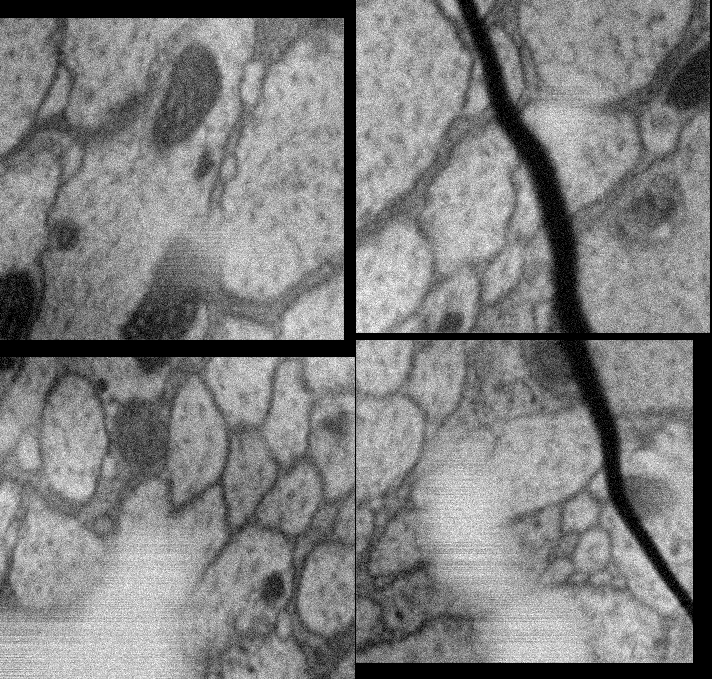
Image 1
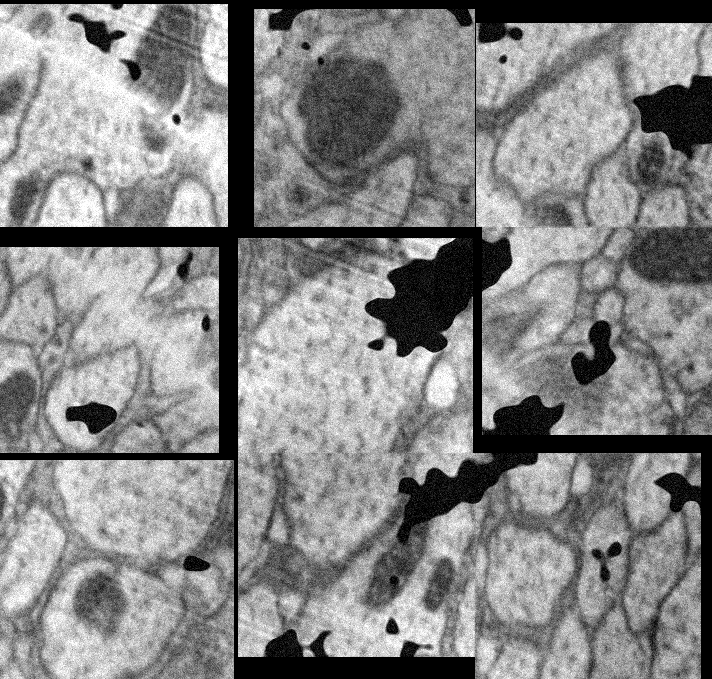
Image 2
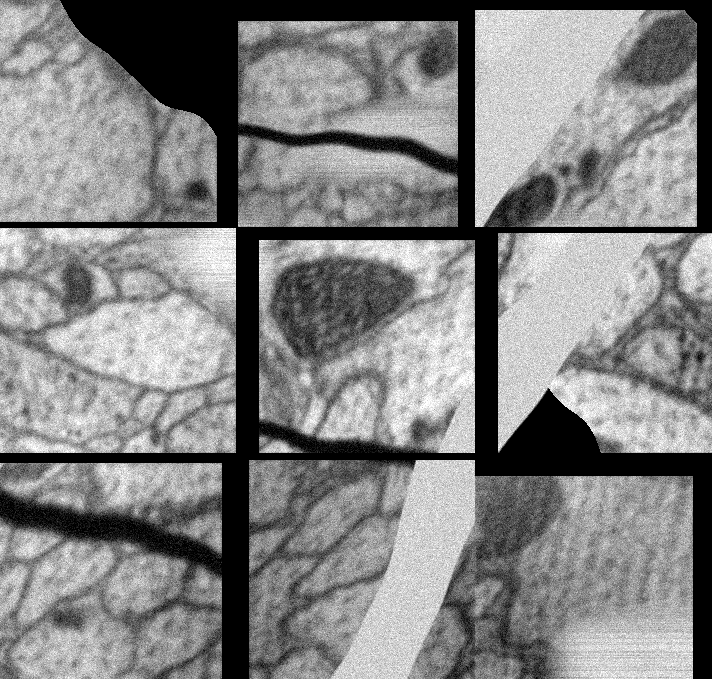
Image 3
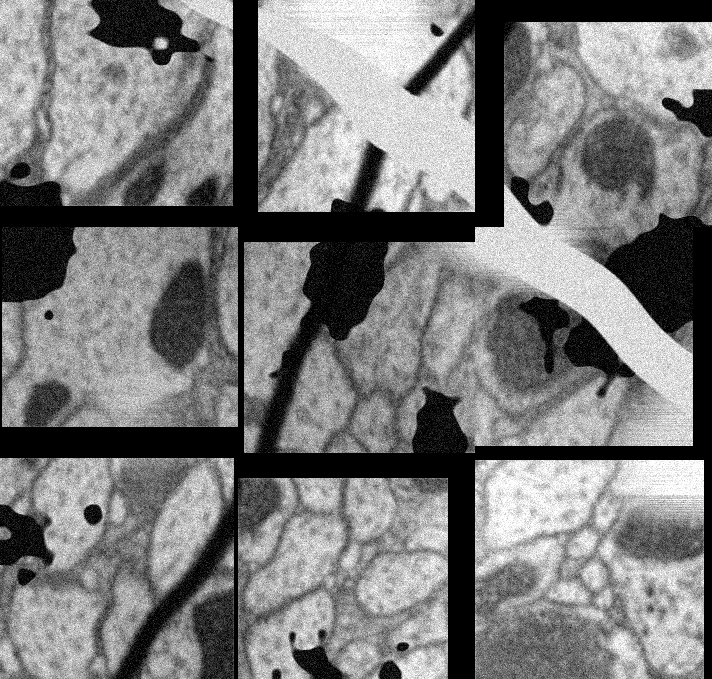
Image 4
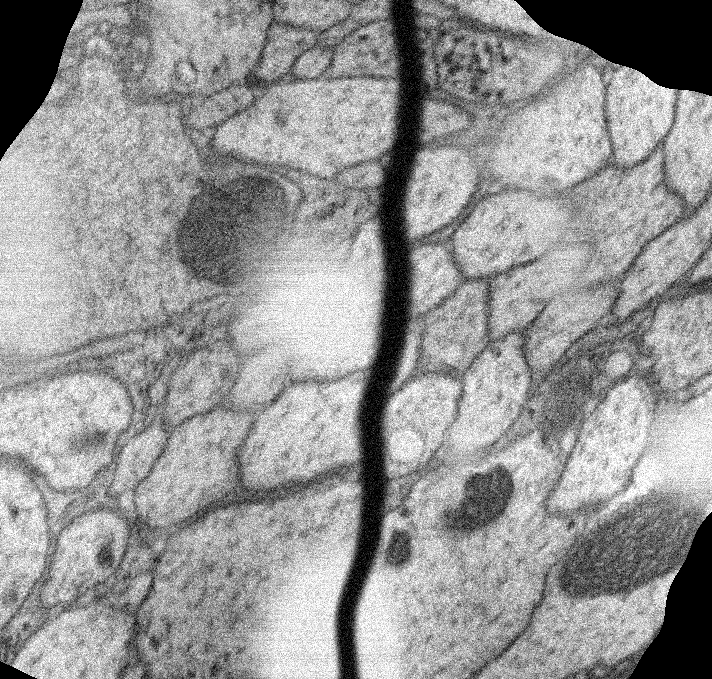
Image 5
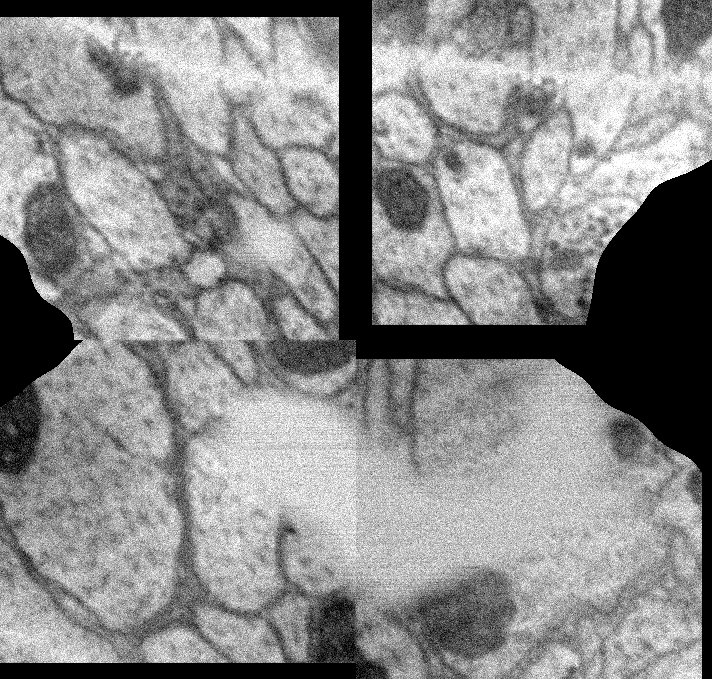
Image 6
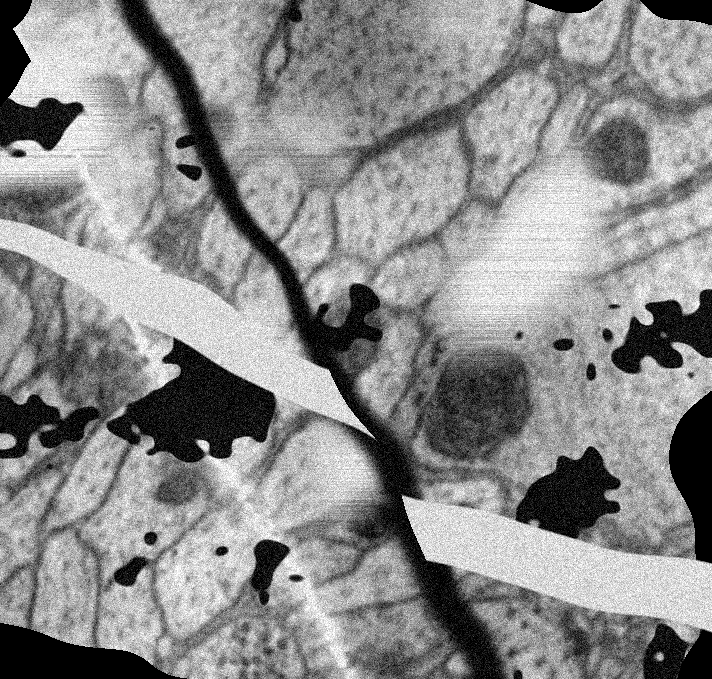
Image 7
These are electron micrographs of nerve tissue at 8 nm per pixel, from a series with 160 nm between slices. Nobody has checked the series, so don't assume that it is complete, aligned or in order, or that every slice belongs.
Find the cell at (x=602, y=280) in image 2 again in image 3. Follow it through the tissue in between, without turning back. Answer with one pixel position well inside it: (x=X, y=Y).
(x=149, y=408)

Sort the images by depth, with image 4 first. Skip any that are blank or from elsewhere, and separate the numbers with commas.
4, 2, 1, 3, 5, 7, 6

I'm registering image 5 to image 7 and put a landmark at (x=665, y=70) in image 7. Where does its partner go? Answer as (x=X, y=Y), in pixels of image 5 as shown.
(x=10, y=520)

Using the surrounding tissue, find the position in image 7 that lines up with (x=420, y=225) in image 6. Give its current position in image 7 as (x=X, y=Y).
(x=171, y=498)

